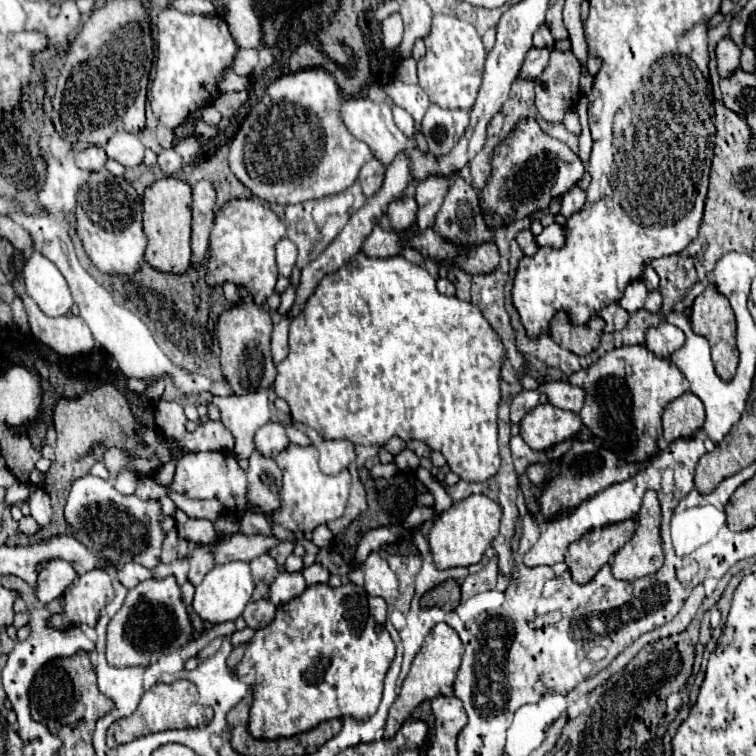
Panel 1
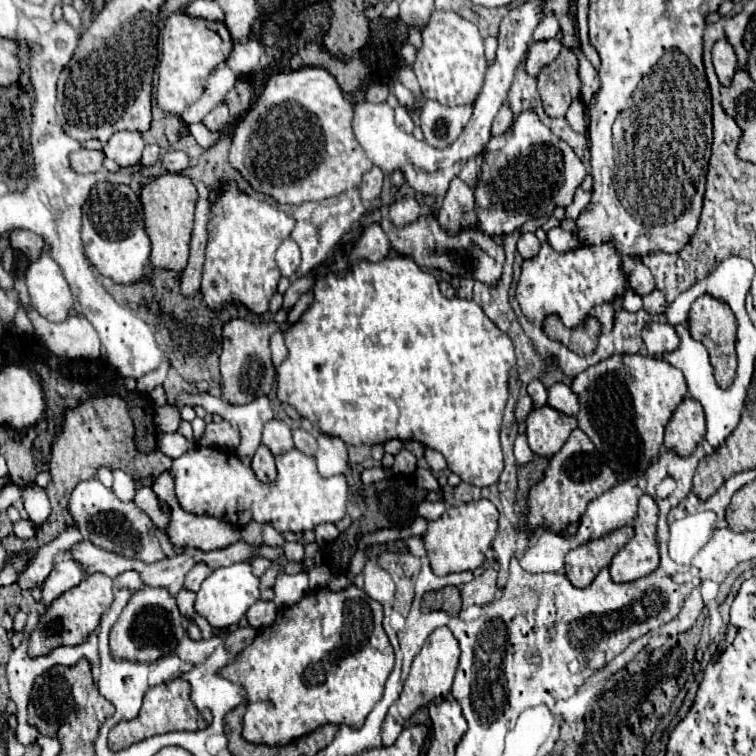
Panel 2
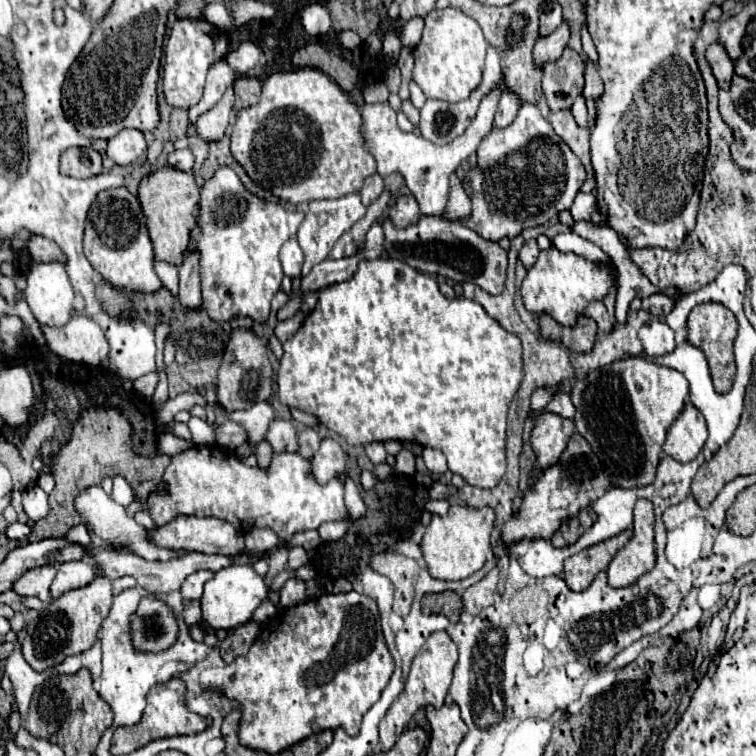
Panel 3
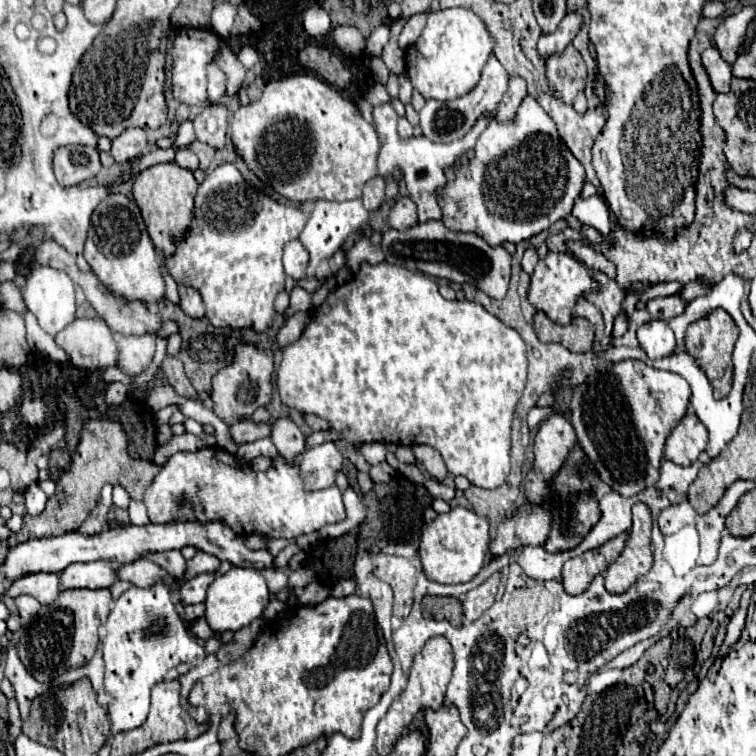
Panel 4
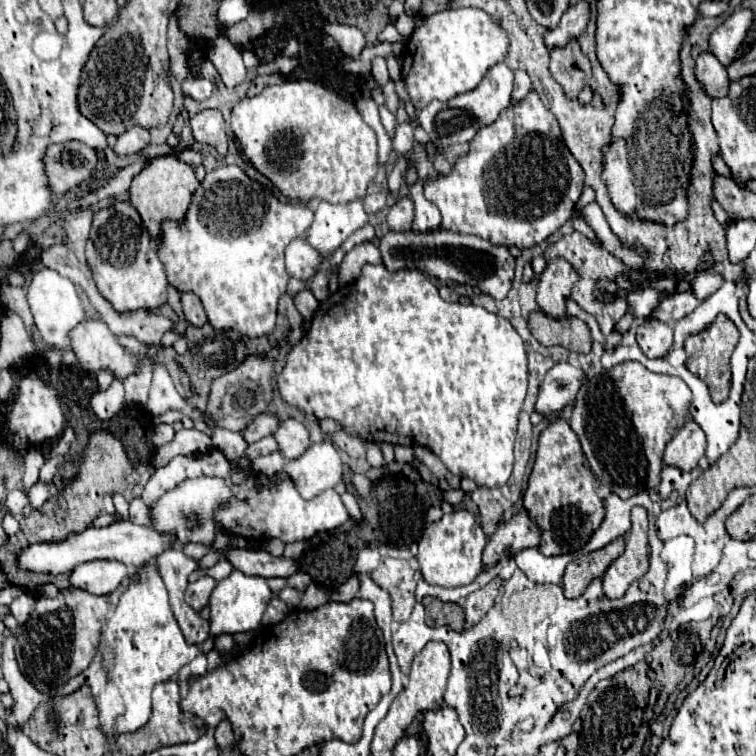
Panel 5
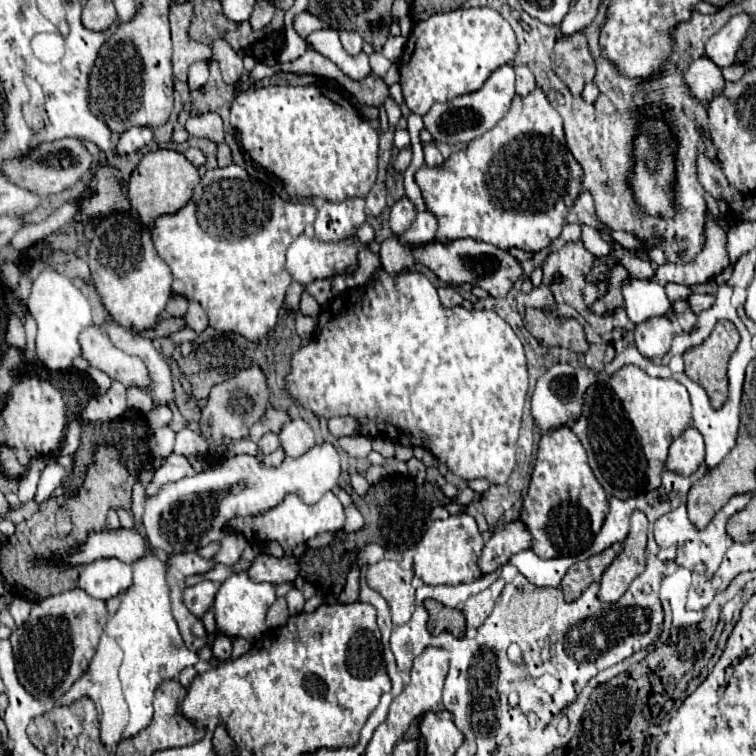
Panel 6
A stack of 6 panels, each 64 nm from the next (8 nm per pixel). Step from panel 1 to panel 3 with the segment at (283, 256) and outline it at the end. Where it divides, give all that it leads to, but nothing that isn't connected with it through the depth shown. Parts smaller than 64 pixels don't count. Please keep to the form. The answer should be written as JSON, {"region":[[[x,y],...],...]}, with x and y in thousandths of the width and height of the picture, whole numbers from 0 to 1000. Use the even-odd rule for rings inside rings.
{"region":[[[389,315],[373,323],[373,328],[370,328],[370,347],[373,347],[373,357],[376,357],[376,362],[381,368],[394,368],[397,365],[402,336],[397,331],[397,323]]]}

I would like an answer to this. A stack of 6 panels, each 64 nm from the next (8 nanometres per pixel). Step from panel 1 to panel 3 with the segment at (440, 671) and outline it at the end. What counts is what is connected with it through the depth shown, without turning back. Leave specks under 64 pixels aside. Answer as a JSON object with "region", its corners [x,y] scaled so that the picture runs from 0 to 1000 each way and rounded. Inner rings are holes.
{"region":[[[582,833],[582,836],[569,839],[569,844],[558,854],[558,860],[545,873],[545,886],[542,886],[542,892],[537,897],[537,910],[521,926],[521,931],[511,942],[508,952],[503,955],[503,987],[505,987],[505,995],[513,995],[524,984],[524,979],[529,976],[532,966],[537,963],[537,958],[542,955],[542,950],[548,947],[550,939],[556,939],[558,934],[566,934],[566,931],[571,931],[574,937],[582,937],[587,931],[595,902],[598,902],[598,886],[601,886],[603,876],[606,876],[606,857],[598,849],[598,844],[593,841],[593,836]]]}

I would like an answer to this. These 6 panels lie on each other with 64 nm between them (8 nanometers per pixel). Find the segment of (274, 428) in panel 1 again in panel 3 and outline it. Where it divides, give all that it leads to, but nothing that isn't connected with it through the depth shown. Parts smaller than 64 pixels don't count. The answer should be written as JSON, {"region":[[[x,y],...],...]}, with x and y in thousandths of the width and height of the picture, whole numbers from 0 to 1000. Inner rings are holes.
{"region":[[[360,556],[352,571],[352,582],[357,585],[362,598],[392,598],[394,595],[394,582],[392,582],[392,569],[384,558],[378,556]]]}

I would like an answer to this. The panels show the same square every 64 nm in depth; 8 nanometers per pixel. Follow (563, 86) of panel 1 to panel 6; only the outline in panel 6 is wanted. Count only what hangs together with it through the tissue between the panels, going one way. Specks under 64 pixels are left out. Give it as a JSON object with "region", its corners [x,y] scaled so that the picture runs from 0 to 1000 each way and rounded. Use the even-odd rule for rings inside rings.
{"region":[[[770,42],[735,53],[730,69],[730,93],[757,124],[767,124],[772,111],[783,108],[788,90]]]}

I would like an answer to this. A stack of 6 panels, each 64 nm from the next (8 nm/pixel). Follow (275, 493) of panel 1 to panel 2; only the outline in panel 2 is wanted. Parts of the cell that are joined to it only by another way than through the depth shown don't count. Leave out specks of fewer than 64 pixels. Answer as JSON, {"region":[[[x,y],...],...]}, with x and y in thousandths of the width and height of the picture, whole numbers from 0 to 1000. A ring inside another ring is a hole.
{"region":[[[344,590],[339,601],[333,603],[333,616],[336,630],[344,638],[362,638],[365,635],[365,616],[362,616],[362,603],[354,598],[354,593]]]}

